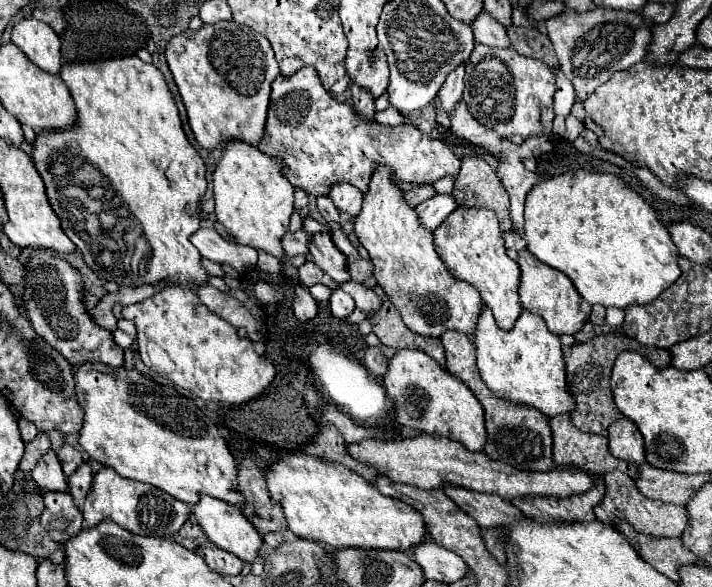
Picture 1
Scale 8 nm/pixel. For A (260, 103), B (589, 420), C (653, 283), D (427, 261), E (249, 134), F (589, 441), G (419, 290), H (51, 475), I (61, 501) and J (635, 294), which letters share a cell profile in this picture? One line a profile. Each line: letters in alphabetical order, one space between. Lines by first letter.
A E
B
C J
D G
F
H
I

